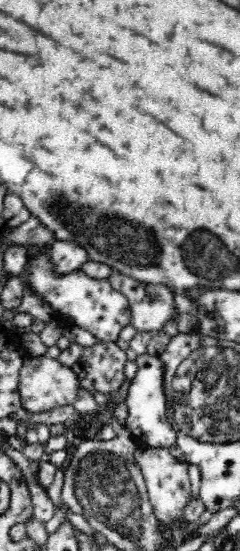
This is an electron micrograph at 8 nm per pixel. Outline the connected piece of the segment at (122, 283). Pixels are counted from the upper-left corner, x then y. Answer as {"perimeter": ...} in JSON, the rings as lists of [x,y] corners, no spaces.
{"perimeter":[[[113,269],[106,278],[115,290],[123,293],[129,301],[131,322],[140,332],[158,331],[171,320],[178,320],[173,293],[159,284],[139,282]]]}

